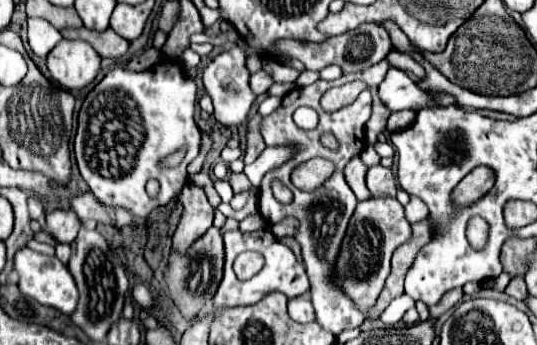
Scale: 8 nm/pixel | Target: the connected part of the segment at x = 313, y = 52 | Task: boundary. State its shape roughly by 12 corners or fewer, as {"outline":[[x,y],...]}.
{"outline":[[380,23],[324,43],[282,39],[276,47],[306,69],[356,73],[392,49]]}

